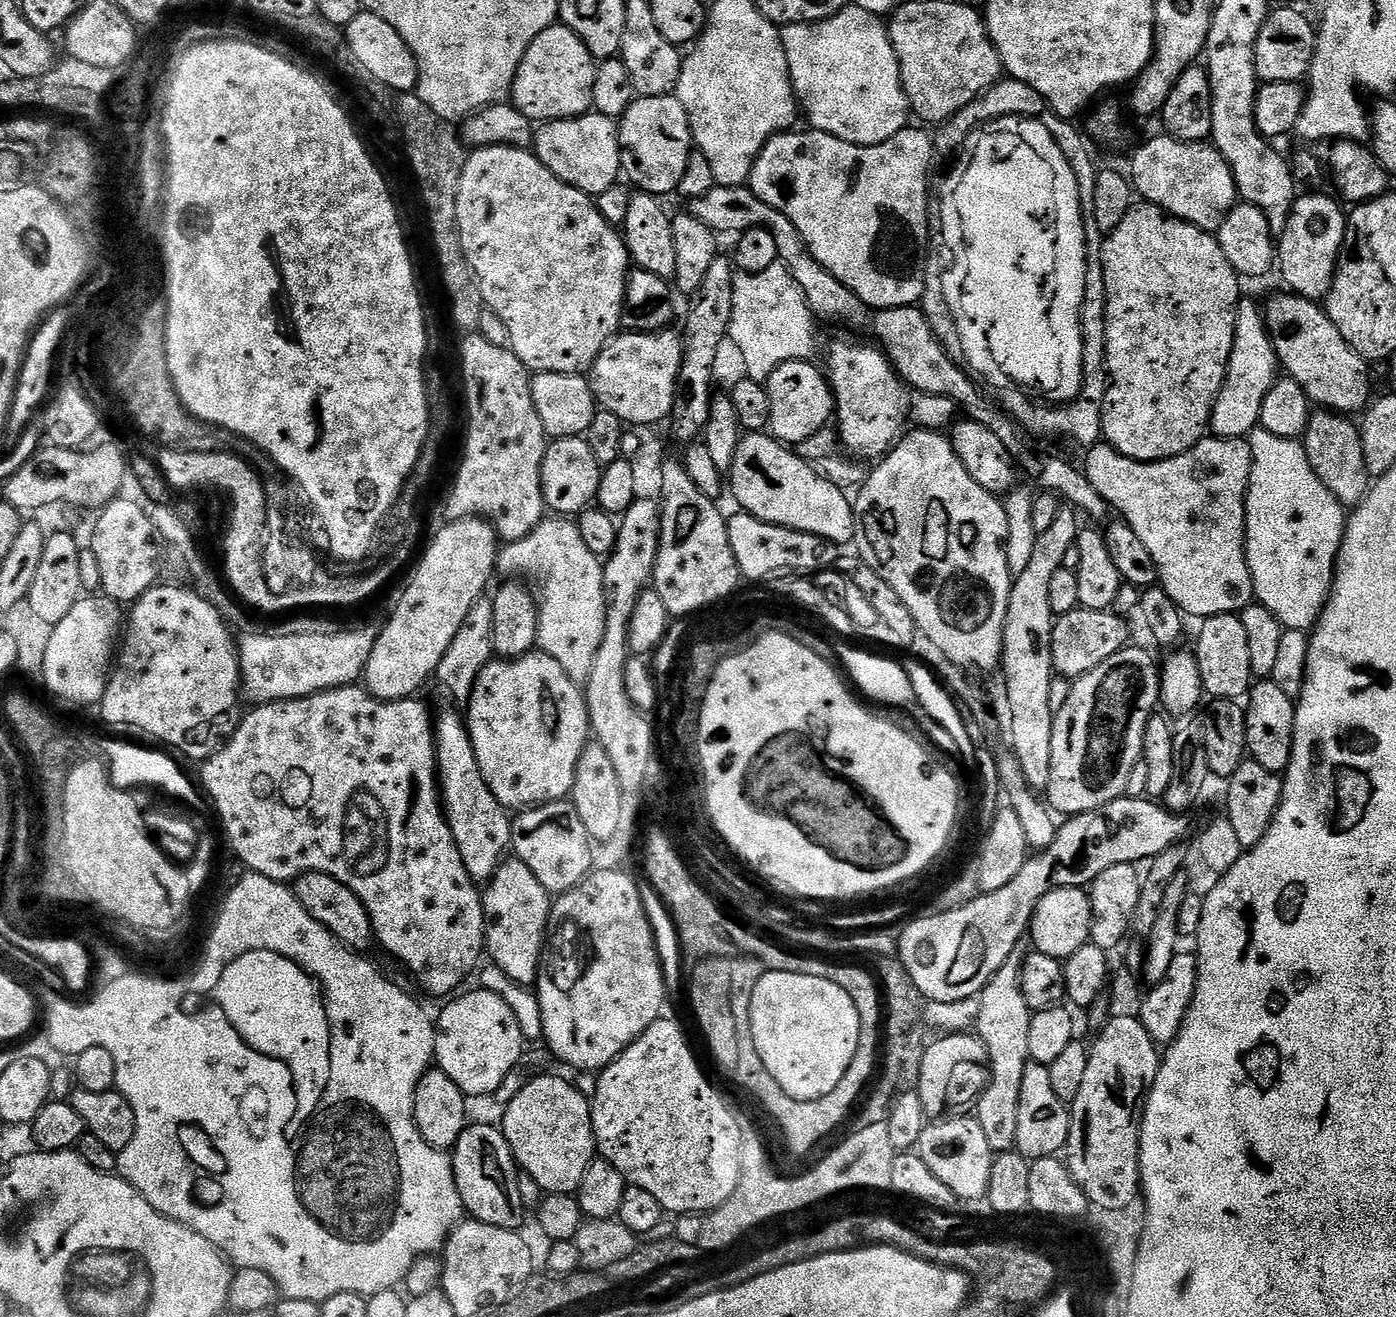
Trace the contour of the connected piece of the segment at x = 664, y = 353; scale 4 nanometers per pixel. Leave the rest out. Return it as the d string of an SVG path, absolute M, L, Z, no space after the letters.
M621 331L613 336L603 350L600 351L600 356L594 361L590 369L590 383L592 385L592 392L596 396L597 405L603 411L610 414L618 414L618 418L625 426L656 424L659 420L667 421L671 417L672 407L676 401L678 374L682 370L683 357L684 341L679 331Z

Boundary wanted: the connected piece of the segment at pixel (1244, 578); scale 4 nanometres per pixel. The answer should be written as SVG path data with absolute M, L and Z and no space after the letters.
M1205 438L1186 450L1186 454L1178 454L1169 460L1135 460L1107 442L1091 445L1087 452L1086 475L1091 486L1113 513L1121 512L1119 515L1123 522L1138 534L1139 541L1146 546L1157 567L1159 587L1164 589L1182 613L1199 618L1239 614L1253 603L1252 575L1248 569L1244 534L1244 503L1252 469L1252 451L1247 439Z

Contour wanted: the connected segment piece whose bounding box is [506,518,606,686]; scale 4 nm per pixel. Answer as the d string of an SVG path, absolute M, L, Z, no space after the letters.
M545 518L526 538L507 545L512 556L548 556L544 560L544 581L538 591L538 641L539 651L546 653L566 674L581 686L588 683L590 669L594 666L594 654L602 646L602 634L606 630L606 602L604 601L604 565L601 557L595 556L582 542L577 521L572 518Z

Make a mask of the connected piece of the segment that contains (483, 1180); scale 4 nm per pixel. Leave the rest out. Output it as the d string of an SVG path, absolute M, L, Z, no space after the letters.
M469 1124L462 1130L450 1155L454 1182L458 1186L465 1213L471 1219L480 1220L490 1226L523 1229L526 1209L522 1202L522 1193L518 1190L518 1178L521 1173L503 1131L494 1125Z

